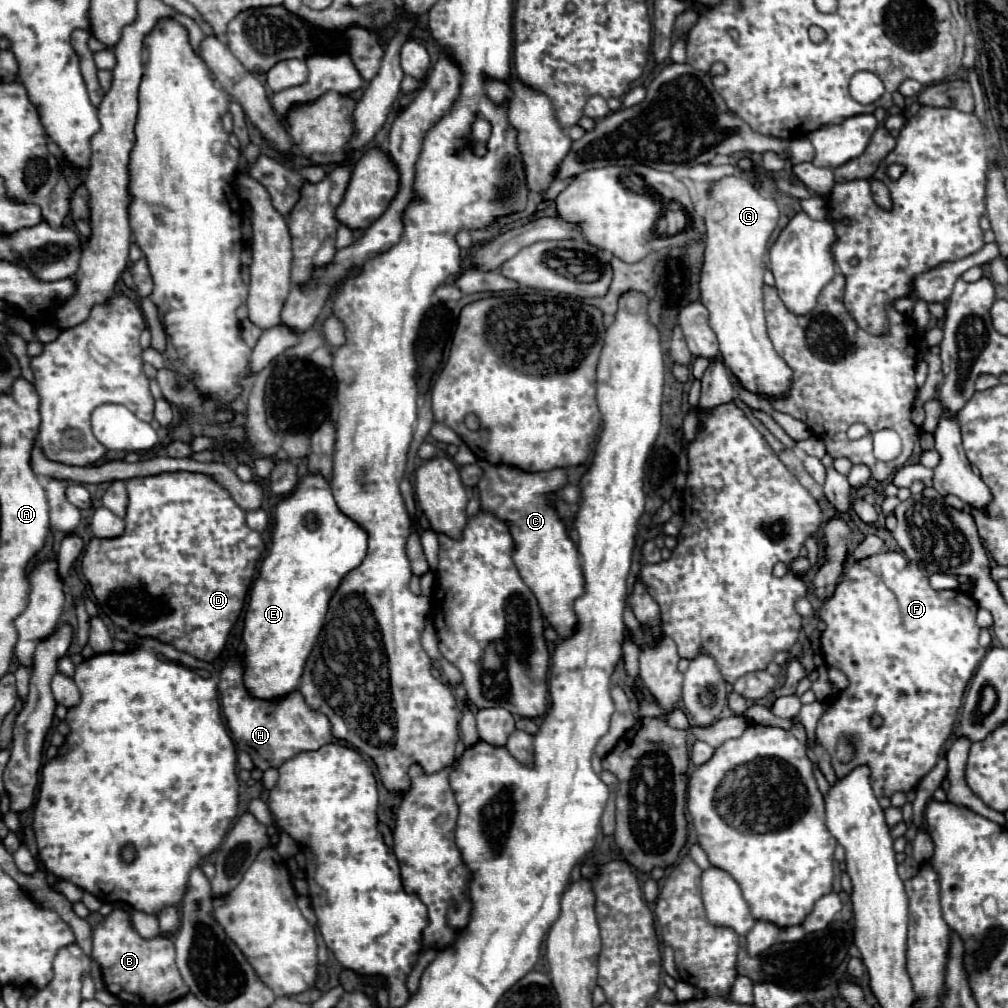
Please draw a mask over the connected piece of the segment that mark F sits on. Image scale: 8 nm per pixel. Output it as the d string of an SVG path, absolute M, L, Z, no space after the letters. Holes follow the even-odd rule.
M876 553L868 559L862 559L862 561L856 561L852 567L846 569L846 579L842 579L842 583L838 585L838 591L834 591L834 599L830 599L830 603L826 603L826 607L820 607L820 619L826 623L826 629L822 633L822 649L824 649L824 661L830 665L830 667L836 667L840 671L846 673L848 681L850 681L850 687L846 691L840 691L832 701L830 701L830 707L828 711L822 715L822 719L818 721L818 727L816 727L816 741L832 755L832 765L834 765L834 771L836 775L846 775L846 771L850 771L850 767L856 767L858 763L866 763L872 771L870 779L872 779L872 787L874 787L874 793L878 797L890 797L892 793L896 791L910 791L912 787L916 787L920 783L920 779L930 773L930 769L938 763L938 753L942 749L942 745L946 743L946 739L950 737L952 733L952 727L954 727L954 713L960 709L962 705L962 697L964 697L964 691L966 691L966 685L968 681L972 679L974 671L978 669L978 663L984 659L986 655L986 649L978 645L978 633L980 633L980 627L976 625L976 613L978 613L978 605L974 603L974 597L966 591L936 591L930 587L928 583L928 575L916 565L916 563L910 563L902 553ZM878 713L884 723L880 729L874 729L870 725L870 717ZM840 741L848 741L852 747L854 747L854 757L852 761L848 763L840 763L840 759L836 757L836 745Z

